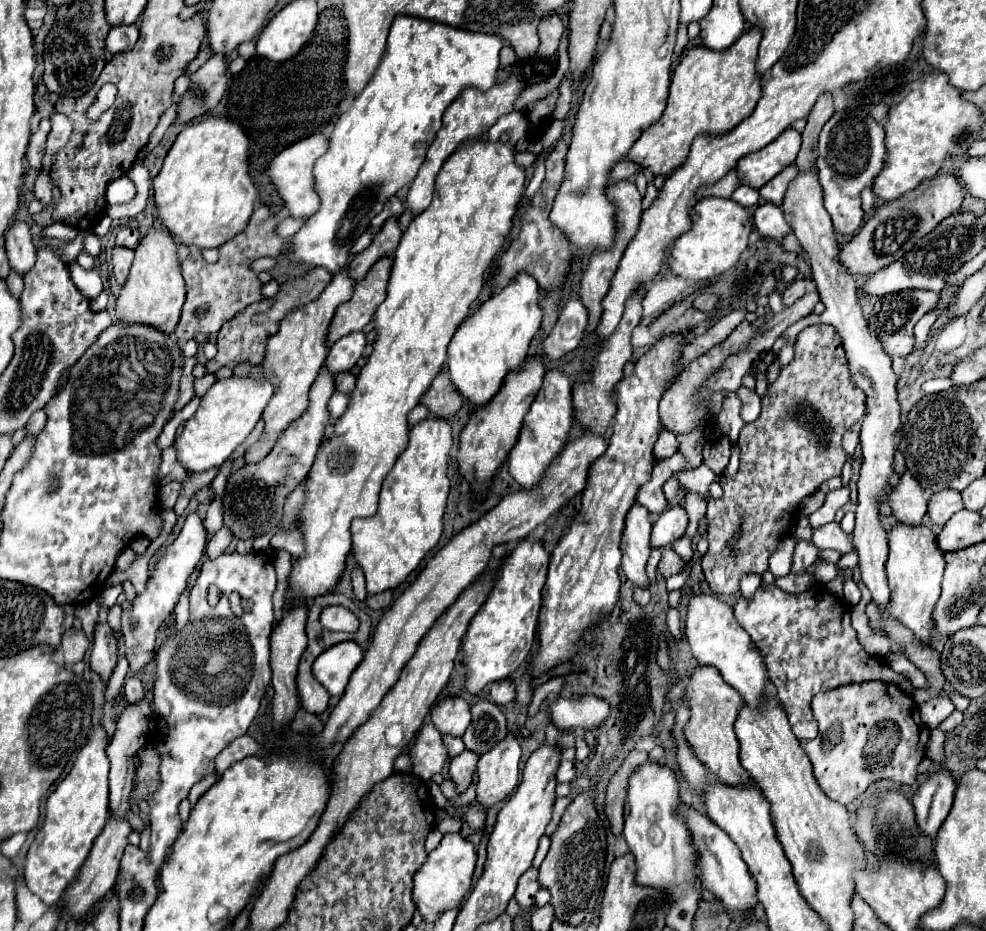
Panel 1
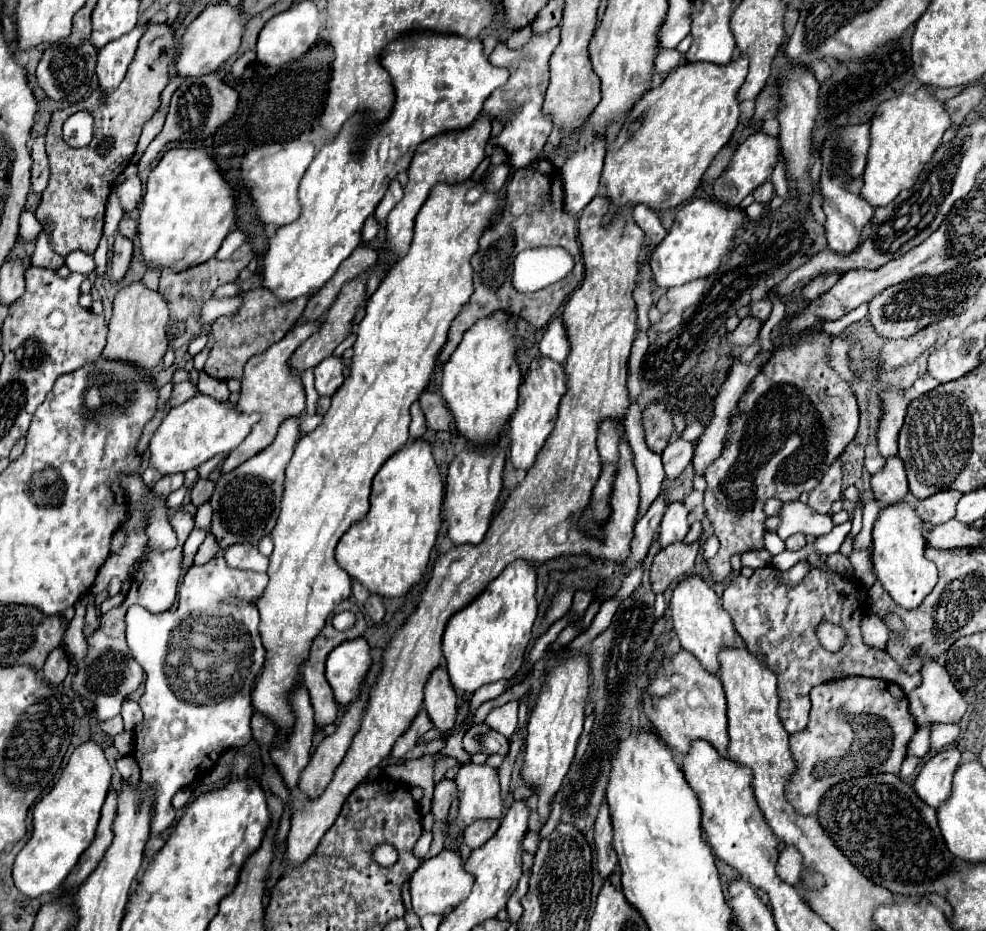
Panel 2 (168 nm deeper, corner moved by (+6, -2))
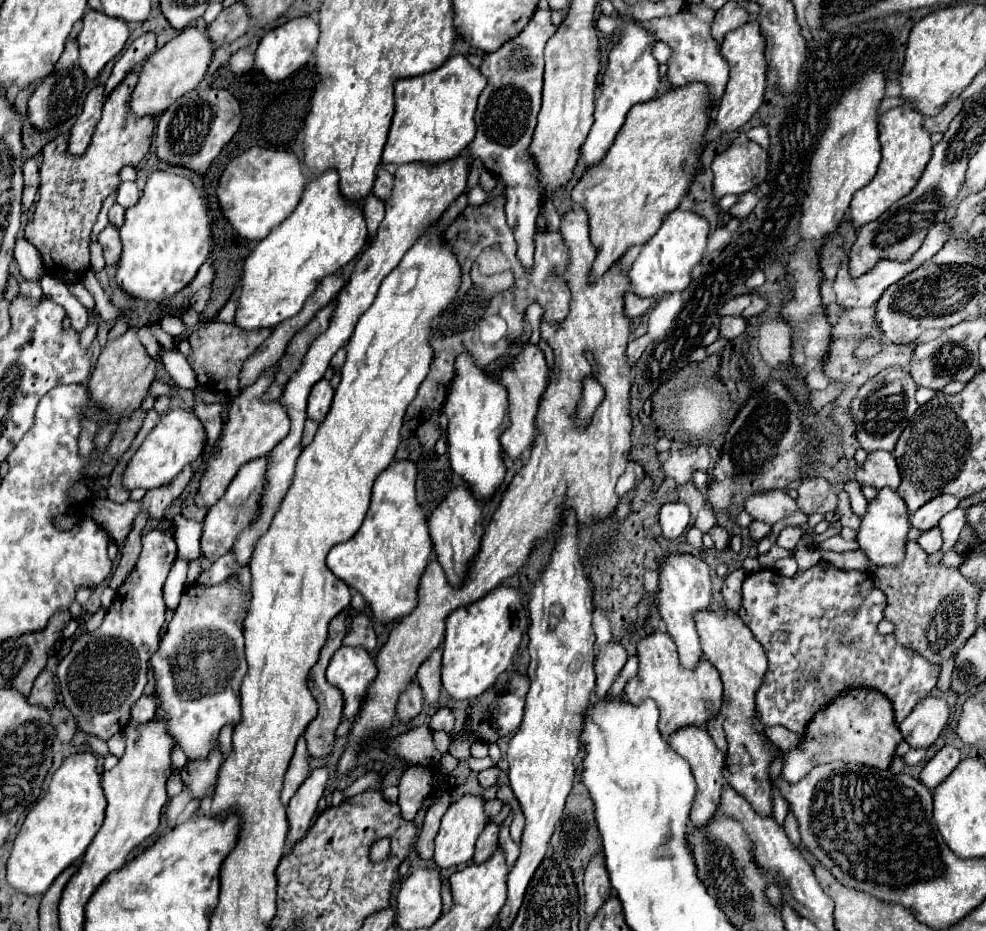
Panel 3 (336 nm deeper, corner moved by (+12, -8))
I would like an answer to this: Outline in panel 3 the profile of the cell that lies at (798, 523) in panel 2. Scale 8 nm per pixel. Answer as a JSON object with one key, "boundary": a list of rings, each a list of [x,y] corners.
{"boundary":[[[770,490],[770,492],[754,492],[744,500],[744,510],[760,522],[774,526],[784,516],[790,516],[798,510],[796,502],[784,490]]]}

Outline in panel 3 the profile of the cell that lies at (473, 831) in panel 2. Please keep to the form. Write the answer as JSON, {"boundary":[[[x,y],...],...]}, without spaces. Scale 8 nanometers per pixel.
{"boundary":[[[488,824],[476,844],[476,854],[474,854],[474,864],[482,864],[486,862],[498,848],[498,832],[500,828],[496,824]]]}

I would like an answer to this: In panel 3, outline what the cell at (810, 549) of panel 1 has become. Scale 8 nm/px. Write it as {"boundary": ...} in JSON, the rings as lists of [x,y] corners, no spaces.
{"boundary":[[[788,526],[788,528],[784,528],[780,532],[776,544],[782,546],[782,548],[786,548],[786,550],[794,550],[796,544],[798,544],[798,540],[800,540],[800,536],[802,536],[802,530],[798,526]]]}

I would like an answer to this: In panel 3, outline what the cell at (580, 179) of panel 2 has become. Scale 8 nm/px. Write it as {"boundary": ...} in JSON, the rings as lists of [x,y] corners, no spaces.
{"boundary":[[[600,14],[596,18],[596,28],[606,34],[614,34],[616,30],[620,30],[620,42],[616,44],[616,50],[610,52],[606,74],[604,74],[602,86],[600,86],[600,96],[596,98],[594,124],[582,146],[582,158],[584,158],[586,166],[598,164],[606,156],[620,126],[626,120],[628,110],[634,104],[652,100],[658,94],[658,86],[660,86],[658,60],[652,56],[652,50],[650,50],[652,44],[656,42],[656,36],[652,36],[648,30],[640,28],[634,20],[628,20],[628,18],[622,20],[622,16],[618,16],[618,14],[610,14],[610,16]]]}

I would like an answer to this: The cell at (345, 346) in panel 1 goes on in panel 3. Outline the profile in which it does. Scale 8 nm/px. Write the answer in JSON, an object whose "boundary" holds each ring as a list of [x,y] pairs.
{"boundary":[[[320,380],[312,388],[310,398],[308,398],[308,418],[314,420],[316,424],[322,424],[322,420],[326,418],[326,414],[330,410],[332,396],[334,396],[334,390],[332,390],[330,382],[328,380]]]}

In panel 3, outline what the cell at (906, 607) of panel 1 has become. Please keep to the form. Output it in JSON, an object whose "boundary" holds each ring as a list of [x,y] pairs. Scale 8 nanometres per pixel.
{"boundary":[[[882,488],[878,496],[872,502],[868,502],[866,514],[862,518],[858,530],[860,550],[870,558],[874,566],[896,566],[904,558],[904,542],[908,528],[910,524],[908,524],[908,510],[904,508],[904,500],[900,500],[900,496],[896,496],[894,490]]]}

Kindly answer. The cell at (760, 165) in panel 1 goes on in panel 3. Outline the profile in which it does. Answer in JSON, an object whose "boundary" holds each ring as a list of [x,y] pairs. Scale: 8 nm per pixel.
{"boundary":[[[742,140],[720,152],[712,162],[714,196],[720,200],[726,194],[744,194],[752,186],[766,180],[768,152],[756,142]]]}

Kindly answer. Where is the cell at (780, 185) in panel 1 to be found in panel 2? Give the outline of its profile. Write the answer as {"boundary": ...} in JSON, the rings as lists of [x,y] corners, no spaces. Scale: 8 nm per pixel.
{"boundary":[[[768,180],[768,182],[764,182],[762,186],[758,186],[758,190],[754,190],[752,194],[754,194],[756,202],[766,204],[766,202],[770,202],[770,200],[772,200],[772,196],[774,196],[774,184]]]}

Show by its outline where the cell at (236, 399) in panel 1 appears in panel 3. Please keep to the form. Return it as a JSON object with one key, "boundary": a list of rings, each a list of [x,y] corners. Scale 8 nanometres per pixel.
{"boundary":[[[170,408],[166,414],[162,414],[158,424],[150,430],[140,448],[130,458],[124,470],[122,486],[130,492],[134,488],[152,490],[168,484],[186,464],[192,464],[202,454],[204,442],[206,442],[206,430],[198,420],[198,416],[184,408]]]}

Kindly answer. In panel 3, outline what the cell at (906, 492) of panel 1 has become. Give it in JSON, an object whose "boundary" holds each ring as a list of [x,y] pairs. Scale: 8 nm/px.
{"boundary":[[[882,450],[868,454],[866,462],[856,468],[856,478],[860,480],[860,484],[870,484],[878,490],[884,486],[890,486],[892,490],[896,490],[900,486],[896,460],[890,452],[882,452]]]}

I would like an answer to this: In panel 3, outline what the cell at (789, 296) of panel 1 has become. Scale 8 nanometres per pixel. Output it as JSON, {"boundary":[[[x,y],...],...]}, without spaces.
{"boundary":[[[724,316],[722,320],[720,320],[720,330],[718,330],[718,338],[736,338],[736,336],[740,336],[742,332],[744,332],[744,328],[746,328],[746,320],[744,318],[740,318],[740,316]]]}

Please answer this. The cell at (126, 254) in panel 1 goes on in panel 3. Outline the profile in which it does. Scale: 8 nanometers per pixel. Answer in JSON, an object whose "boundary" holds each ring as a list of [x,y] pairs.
{"boundary":[[[108,224],[108,226],[98,234],[98,242],[102,244],[106,264],[108,264],[108,266],[114,266],[114,264],[120,260],[120,252],[122,252],[118,228],[116,228],[114,224]]]}

